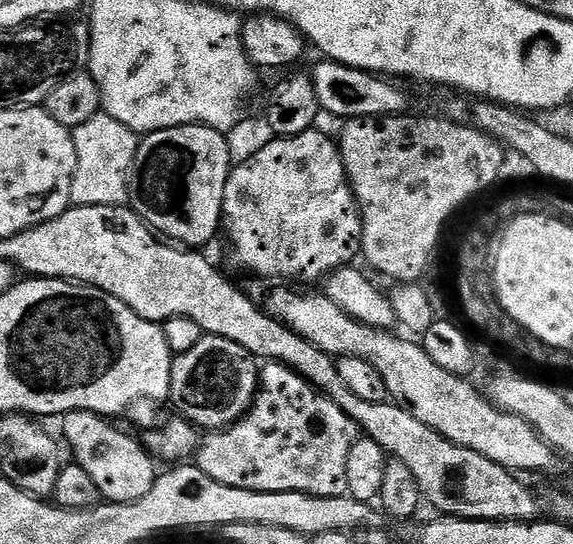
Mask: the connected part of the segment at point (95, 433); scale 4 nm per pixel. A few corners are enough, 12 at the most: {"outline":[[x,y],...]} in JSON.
{"outline":[[96,412],[62,417],[74,463],[100,497],[137,502],[156,461]]}

